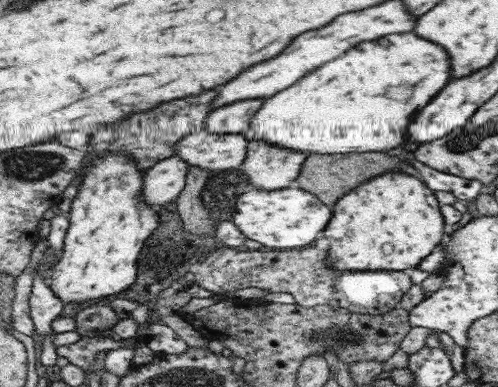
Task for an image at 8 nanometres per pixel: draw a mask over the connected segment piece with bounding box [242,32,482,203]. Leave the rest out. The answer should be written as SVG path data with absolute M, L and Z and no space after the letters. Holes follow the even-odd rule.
M411 32L389 34L389 36L381 36L379 40L361 42L357 46L349 48L343 56L329 60L329 62L321 64L319 68L307 72L303 78L299 78L289 87L273 93L273 96L265 97L265 101L259 105L259 109L251 115L249 126L242 133L243 138L248 141L257 140L257 142L263 140L271 146L303 152L305 155L395 151L405 159L410 167L417 171L417 174L421 175L421 180L425 186L432 191L447 191L453 194L457 200L464 200L467 203L467 201L475 200L479 194L482 187L479 181L445 174L429 168L414 158L408 157L411 154L411 149L405 147L404 144L399 146L403 142L405 128L407 128L409 120L413 120L413 114L417 112L417 108L423 108L445 86L447 76L449 76L449 64L447 64L445 54L437 46L429 44L427 40L419 40ZM399 84L411 86L411 100L409 102L397 102L397 100L385 98L387 88L399 86Z

